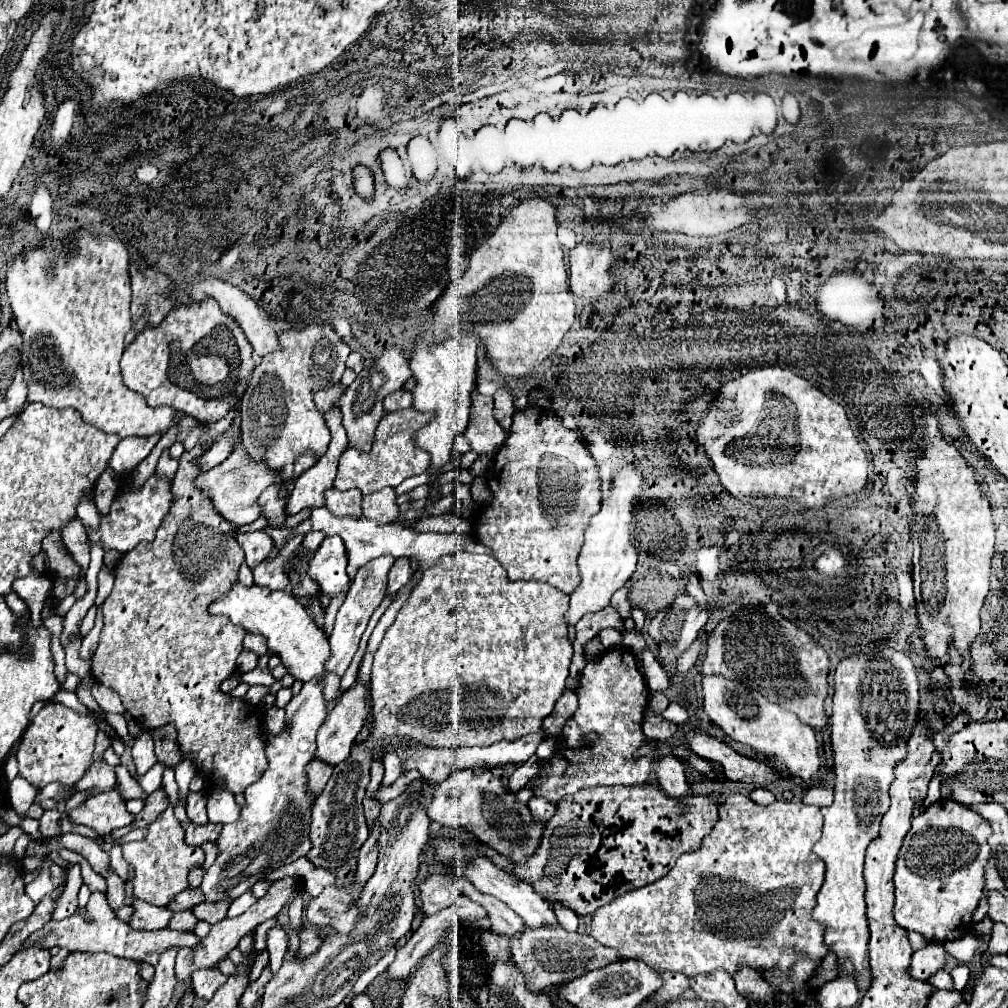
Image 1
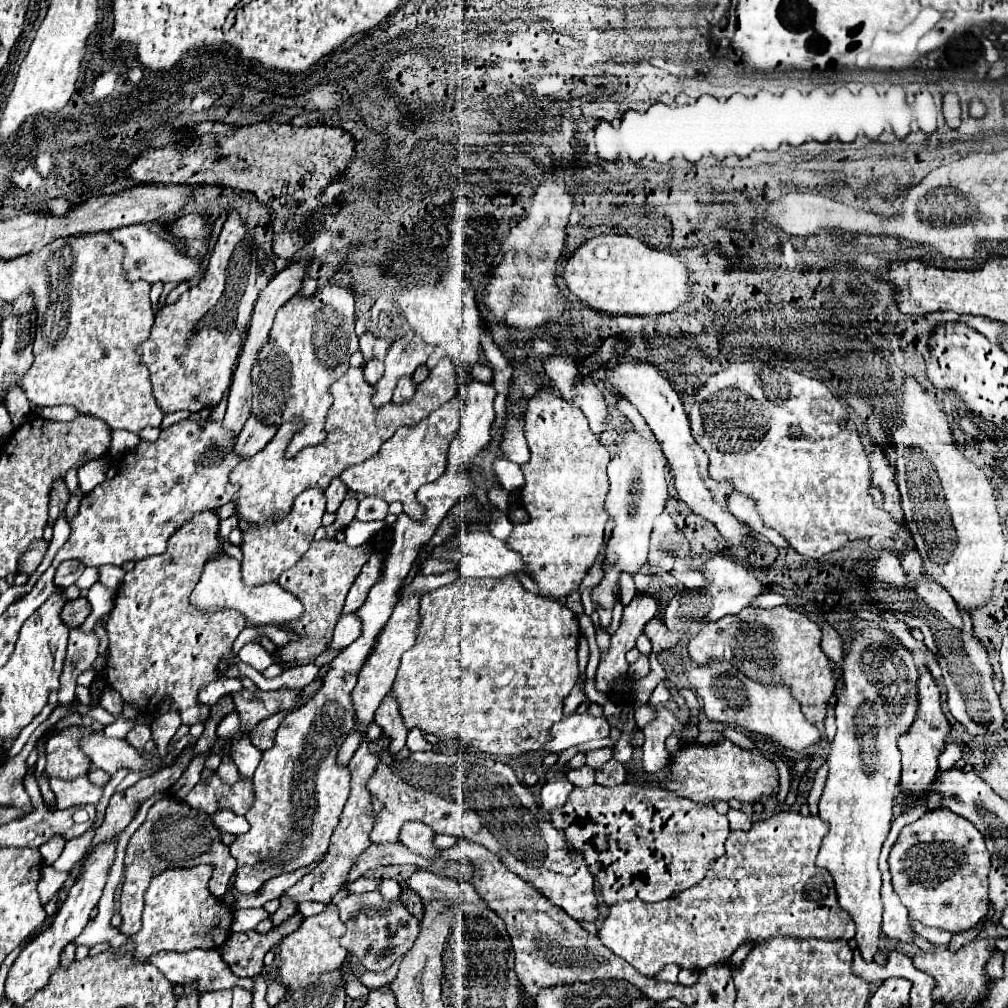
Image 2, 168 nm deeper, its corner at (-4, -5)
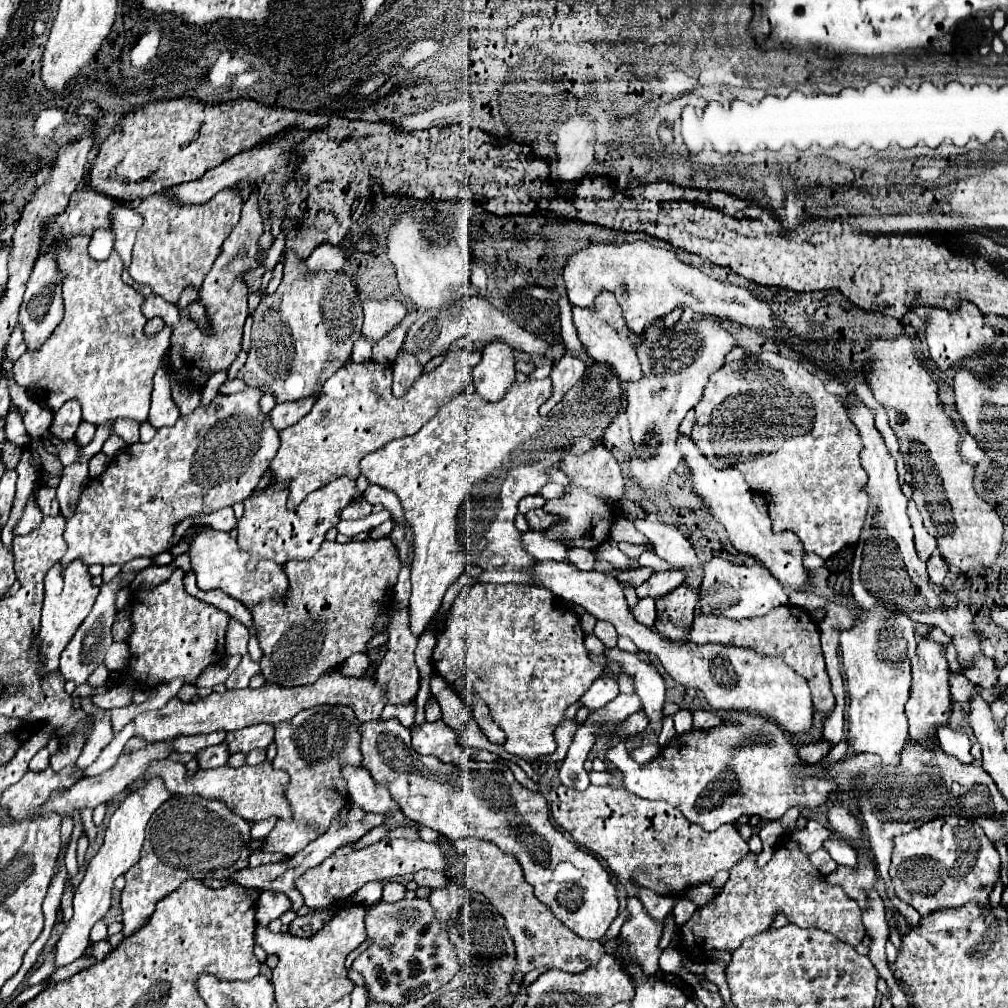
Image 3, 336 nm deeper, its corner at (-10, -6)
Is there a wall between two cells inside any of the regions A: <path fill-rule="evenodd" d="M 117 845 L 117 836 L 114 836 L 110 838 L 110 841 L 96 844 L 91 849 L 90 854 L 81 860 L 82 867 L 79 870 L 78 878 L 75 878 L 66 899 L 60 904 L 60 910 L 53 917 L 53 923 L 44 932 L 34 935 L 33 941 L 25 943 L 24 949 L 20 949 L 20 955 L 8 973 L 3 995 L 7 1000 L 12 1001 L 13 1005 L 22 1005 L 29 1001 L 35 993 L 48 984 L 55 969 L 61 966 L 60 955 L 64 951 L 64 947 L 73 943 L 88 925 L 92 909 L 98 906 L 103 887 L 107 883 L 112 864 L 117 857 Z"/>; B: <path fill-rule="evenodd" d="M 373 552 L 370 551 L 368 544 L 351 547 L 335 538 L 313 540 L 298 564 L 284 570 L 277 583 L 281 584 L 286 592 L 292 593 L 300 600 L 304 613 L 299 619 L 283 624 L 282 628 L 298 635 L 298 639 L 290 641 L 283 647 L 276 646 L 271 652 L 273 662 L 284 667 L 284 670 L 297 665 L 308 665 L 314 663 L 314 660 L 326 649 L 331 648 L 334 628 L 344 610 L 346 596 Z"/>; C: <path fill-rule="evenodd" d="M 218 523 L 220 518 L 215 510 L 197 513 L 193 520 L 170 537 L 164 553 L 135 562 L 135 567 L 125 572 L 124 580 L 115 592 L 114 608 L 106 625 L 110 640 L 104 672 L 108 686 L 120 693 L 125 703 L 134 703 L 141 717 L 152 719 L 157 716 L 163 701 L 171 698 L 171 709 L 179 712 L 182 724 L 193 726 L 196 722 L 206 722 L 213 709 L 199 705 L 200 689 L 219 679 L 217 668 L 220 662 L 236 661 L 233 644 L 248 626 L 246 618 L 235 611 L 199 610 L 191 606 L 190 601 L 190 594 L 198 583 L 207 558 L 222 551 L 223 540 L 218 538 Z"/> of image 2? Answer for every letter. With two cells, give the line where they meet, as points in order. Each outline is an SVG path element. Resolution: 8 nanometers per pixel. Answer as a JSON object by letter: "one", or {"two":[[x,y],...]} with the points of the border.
{"A":"one","B":"one","C":"one"}

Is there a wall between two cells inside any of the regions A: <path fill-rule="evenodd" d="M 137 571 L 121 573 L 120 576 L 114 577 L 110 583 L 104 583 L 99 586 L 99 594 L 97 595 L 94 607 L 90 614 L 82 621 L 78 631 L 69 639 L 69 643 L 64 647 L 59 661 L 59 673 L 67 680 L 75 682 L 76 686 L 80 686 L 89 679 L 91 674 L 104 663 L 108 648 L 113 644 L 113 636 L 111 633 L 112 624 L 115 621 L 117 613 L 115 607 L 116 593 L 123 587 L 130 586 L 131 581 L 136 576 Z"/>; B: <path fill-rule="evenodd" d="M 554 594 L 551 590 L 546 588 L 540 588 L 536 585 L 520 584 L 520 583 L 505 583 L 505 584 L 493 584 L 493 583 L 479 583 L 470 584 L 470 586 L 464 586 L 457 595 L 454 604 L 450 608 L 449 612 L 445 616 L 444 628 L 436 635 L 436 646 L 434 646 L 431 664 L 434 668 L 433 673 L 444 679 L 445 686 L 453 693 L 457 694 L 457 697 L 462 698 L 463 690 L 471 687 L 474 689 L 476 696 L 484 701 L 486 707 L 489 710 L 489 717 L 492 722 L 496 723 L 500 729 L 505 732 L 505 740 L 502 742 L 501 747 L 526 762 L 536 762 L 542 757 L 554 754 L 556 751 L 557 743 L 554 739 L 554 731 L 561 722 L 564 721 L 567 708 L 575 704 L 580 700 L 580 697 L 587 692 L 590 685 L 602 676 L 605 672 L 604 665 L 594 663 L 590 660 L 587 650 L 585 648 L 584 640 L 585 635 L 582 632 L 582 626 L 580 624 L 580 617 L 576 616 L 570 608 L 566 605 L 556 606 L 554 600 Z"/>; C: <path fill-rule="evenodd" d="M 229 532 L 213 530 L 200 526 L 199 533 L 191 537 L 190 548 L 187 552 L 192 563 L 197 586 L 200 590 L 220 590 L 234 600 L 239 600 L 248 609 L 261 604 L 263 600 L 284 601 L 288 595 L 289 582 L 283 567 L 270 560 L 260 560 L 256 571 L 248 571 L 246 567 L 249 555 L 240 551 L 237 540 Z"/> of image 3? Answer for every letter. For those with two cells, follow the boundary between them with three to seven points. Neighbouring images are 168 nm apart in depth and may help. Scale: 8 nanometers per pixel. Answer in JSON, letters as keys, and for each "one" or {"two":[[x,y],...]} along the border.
{"A":"one","B":"one","C":"one"}

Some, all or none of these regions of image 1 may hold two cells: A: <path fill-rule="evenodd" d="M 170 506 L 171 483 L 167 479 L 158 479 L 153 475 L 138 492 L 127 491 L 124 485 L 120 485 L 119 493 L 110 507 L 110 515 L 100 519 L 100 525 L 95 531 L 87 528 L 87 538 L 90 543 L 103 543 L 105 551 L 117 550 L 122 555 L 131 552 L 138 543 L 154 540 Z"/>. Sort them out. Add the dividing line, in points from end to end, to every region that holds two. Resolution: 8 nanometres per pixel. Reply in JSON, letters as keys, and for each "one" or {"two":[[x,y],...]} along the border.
{"A":"one"}

